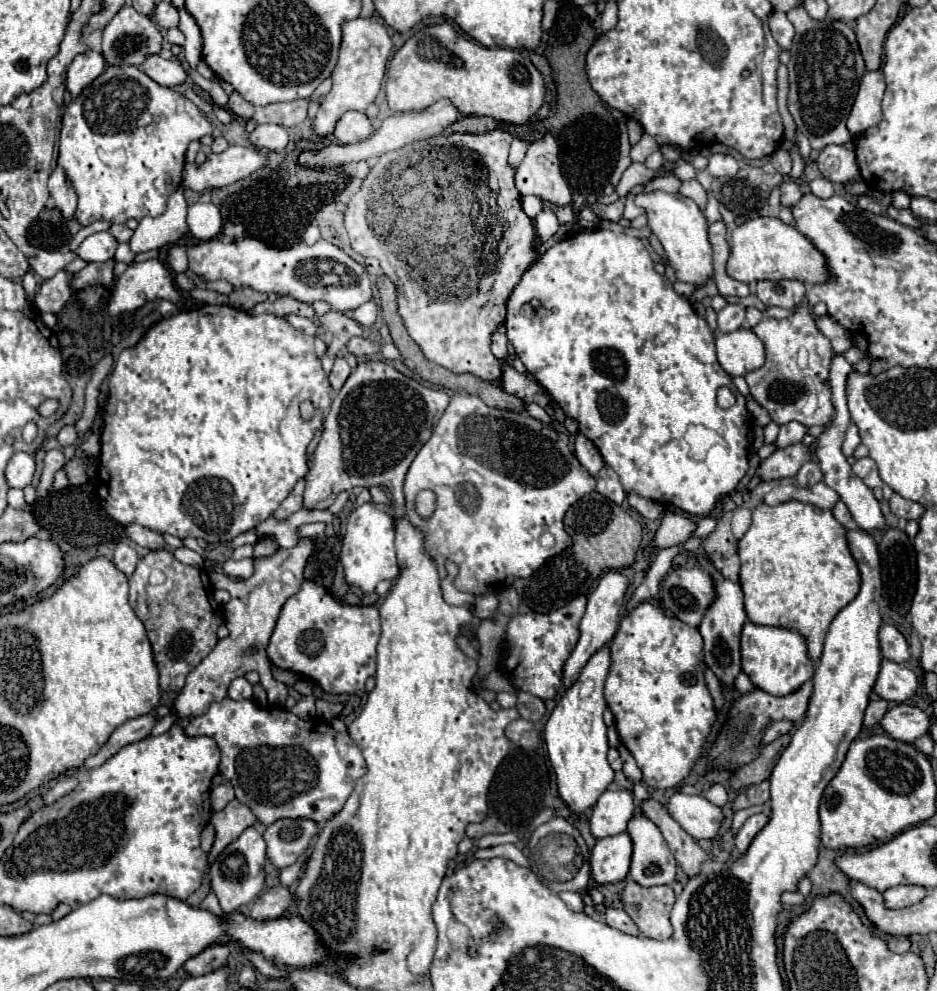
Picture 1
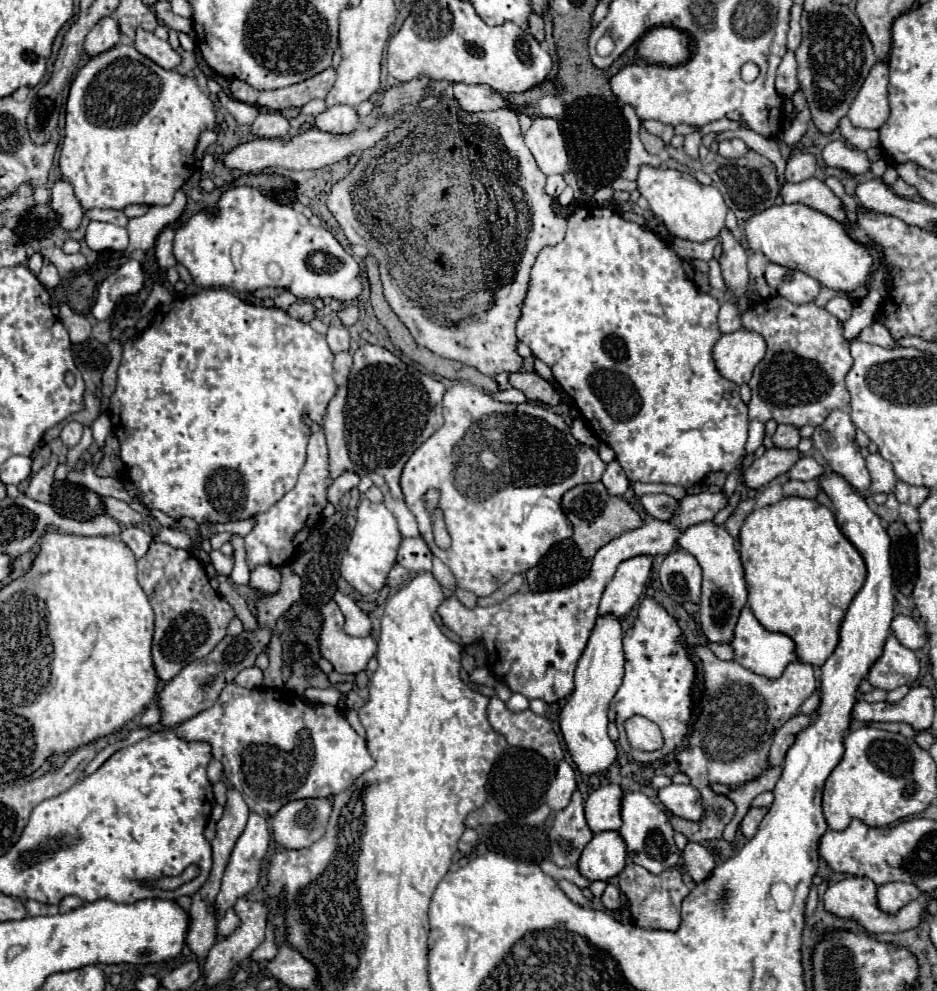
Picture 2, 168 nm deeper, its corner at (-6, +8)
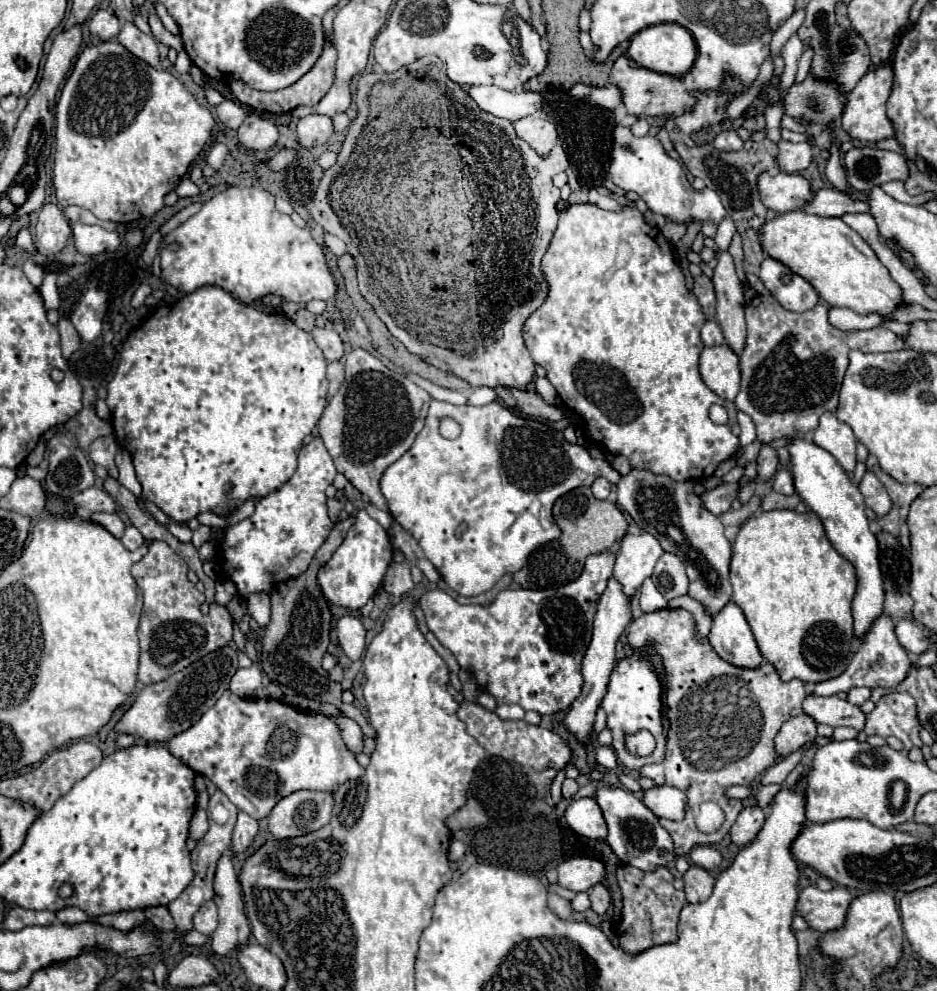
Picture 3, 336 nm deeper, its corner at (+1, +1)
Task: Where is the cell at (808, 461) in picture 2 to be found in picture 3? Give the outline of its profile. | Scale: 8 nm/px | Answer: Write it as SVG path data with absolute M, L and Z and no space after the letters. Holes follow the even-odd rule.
M781 469L781 471L775 475L775 479L773 479L773 489L775 489L777 493L783 493L783 495L793 495L793 493L795 493L795 487L793 487L793 477L791 477L791 473L785 471L785 469Z

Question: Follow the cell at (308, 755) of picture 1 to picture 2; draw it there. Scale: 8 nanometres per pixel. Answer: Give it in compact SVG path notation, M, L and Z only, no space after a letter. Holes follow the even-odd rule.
M232 682L222 690L212 708L182 722L176 728L176 734L188 742L210 742L212 756L222 762L230 784L244 792L244 796L254 802L250 804L252 810L264 818L274 816L284 804L292 800L334 798L336 794L348 790L358 776L374 766L374 758L366 750L364 738L352 730L336 706L312 706L288 690L248 690Z

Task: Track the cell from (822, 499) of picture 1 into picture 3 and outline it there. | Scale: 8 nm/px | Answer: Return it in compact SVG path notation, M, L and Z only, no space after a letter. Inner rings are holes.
M773 491L773 493L769 493L769 495L763 499L761 509L763 509L763 511L771 511L771 509L795 509L797 503L799 503L799 497L797 497L797 495L787 497L787 495L781 495L781 493Z

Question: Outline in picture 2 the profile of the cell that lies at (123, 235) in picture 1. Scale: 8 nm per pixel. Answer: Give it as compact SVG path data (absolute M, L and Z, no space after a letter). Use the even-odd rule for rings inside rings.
M88 210L86 216L90 220L98 220L98 222L110 222L110 224L116 224L116 226L126 226L128 224L128 218L124 216L124 212L120 210Z

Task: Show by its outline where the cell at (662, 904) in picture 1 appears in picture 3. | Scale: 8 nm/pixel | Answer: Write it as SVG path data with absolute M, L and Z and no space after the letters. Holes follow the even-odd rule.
M619 865L617 881L623 893L621 921L615 925L617 947L629 955L637 955L649 947L675 943L677 941L677 921L685 907L685 893L673 887L673 875L667 867L657 867L655 871L641 871L631 865Z

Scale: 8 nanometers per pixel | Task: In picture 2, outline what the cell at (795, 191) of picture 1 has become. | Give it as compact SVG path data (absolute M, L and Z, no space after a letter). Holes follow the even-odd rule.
M794 152L792 158L788 160L786 166L786 180L788 182L802 182L810 176L814 176L816 170L816 160L812 154L804 154L804 152Z

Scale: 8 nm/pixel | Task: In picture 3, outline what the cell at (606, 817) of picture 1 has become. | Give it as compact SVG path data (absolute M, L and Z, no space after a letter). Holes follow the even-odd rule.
M591 797L573 799L565 811L565 821L573 831L589 839L605 839L607 835L601 809L597 807L597 801Z

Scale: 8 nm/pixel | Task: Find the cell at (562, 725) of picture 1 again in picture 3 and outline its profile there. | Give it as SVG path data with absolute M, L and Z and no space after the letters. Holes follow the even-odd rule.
M611 577L607 581L607 589L603 591L603 595L599 599L597 615L595 615L595 623L593 623L593 639L591 639L589 649L587 649L585 659L583 659L583 679L585 679L585 685L583 685L581 695L575 699L575 703L571 705L571 709L569 709L567 717L565 717L567 729L571 733L575 733L581 743L587 743L589 735L593 733L595 711L601 705L601 699L605 697L609 675L611 675L611 671L615 667L615 647L617 647L617 641L619 641L621 633L629 625L629 621L631 621L631 601L629 601L629 595L625 595L621 583L615 577Z

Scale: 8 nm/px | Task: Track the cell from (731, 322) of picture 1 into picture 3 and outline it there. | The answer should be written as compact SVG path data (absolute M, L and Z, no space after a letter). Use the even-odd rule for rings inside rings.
M707 321L701 329L701 341L705 347L713 347L713 345L721 345L723 343L723 333L719 329L719 325L715 321Z

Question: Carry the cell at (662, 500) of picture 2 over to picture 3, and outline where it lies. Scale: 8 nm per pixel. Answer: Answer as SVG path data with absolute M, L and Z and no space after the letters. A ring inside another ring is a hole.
M631 469L617 483L617 503L635 519L635 523L657 535L661 547L677 555L689 577L687 595L701 601L711 615L721 611L731 599L729 563L731 543L723 535L723 523L709 509L705 509L701 497L693 491L697 481L673 481L667 475L655 475L649 469Z

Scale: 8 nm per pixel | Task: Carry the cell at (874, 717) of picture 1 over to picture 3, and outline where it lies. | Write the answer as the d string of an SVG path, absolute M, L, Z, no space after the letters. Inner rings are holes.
M853 687L847 693L847 701L853 703L853 705L863 705L869 697L871 697L871 689L869 687Z

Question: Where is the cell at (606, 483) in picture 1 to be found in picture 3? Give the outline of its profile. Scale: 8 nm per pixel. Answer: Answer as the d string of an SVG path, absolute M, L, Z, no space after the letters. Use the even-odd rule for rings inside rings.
M599 477L595 479L595 483L591 485L591 491L597 499L607 499L609 497L609 491L611 491L611 483L605 479L605 477Z

